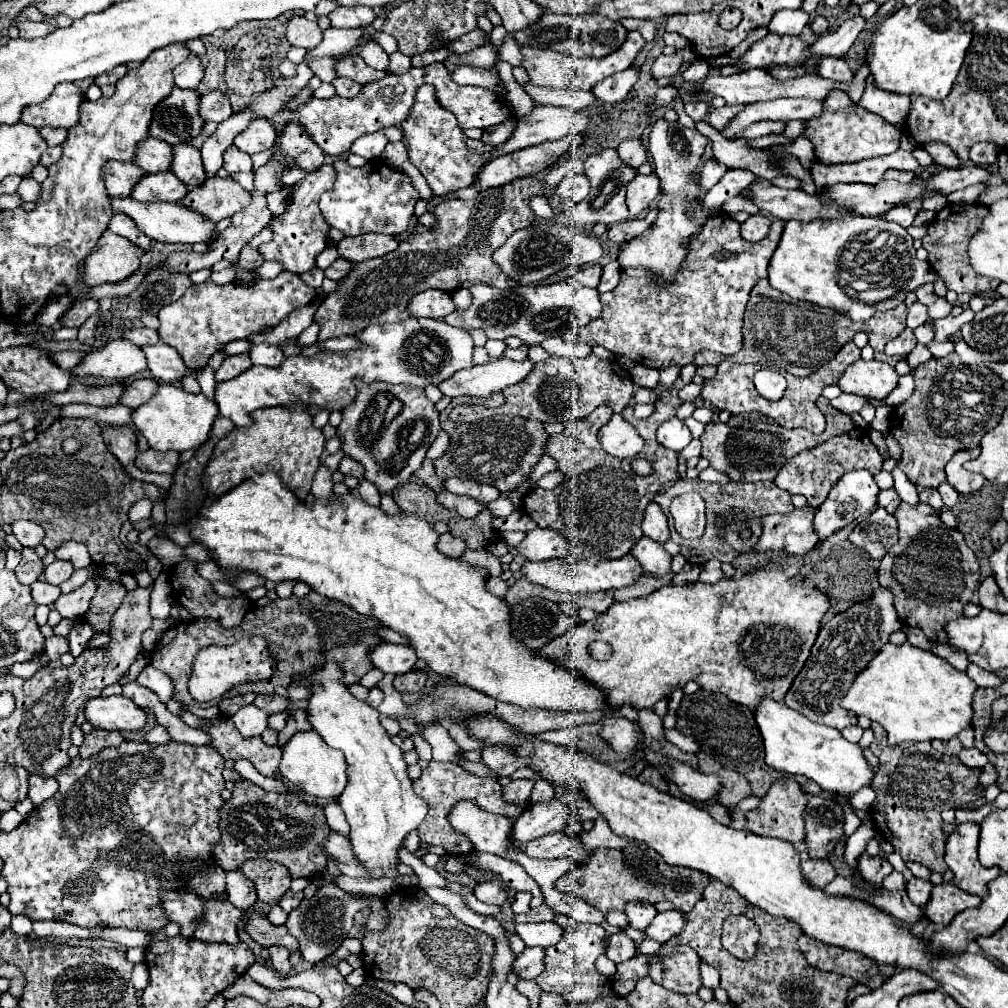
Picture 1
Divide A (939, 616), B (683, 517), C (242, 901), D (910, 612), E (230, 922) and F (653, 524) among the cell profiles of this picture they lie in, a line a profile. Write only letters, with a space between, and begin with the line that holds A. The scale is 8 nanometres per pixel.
A D
B
C
E
F

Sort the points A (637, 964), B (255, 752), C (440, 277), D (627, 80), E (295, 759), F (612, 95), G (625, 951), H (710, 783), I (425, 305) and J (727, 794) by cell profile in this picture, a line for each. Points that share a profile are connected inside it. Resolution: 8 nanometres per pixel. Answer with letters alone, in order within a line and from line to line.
A
B
C
D F
E
G
H
I
J

